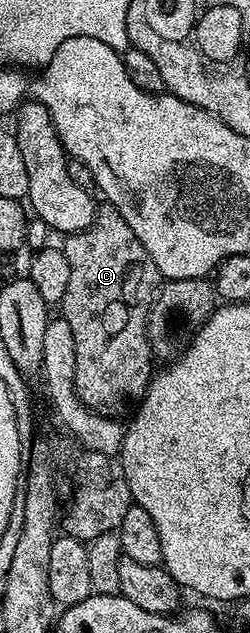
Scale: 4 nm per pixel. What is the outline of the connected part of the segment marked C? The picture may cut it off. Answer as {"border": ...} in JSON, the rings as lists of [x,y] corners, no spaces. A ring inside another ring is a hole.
{"border":[[[111,206],[97,207],[94,222],[86,230],[65,235],[63,240],[62,251],[70,262],[70,282],[62,301],[62,316],[74,334],[76,392],[86,407],[95,410],[103,409],[103,404],[110,403],[115,396],[139,397],[154,374],[154,357],[148,344],[148,307],[158,291],[161,274],[142,242],[134,238],[126,218]]]}

